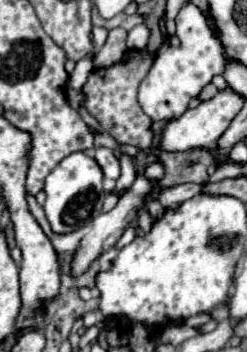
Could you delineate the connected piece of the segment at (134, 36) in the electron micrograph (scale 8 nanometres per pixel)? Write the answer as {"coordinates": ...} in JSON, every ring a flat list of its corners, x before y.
{"coordinates":[[136,25,128,31,128,49,144,49,148,45,150,31,146,25]]}

